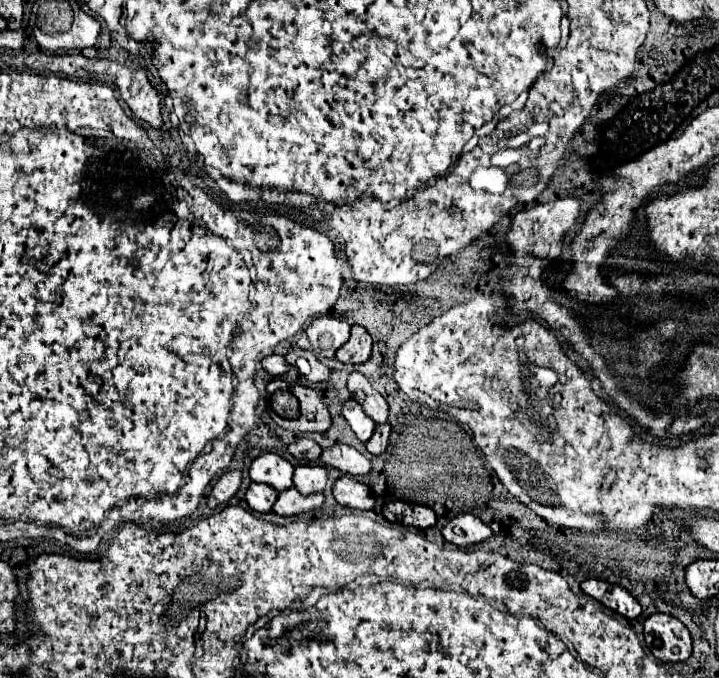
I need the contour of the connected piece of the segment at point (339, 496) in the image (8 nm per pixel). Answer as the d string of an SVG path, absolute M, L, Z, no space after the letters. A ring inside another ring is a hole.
M343 476L335 482L333 496L341 506L355 508L355 510L371 510L375 504L371 490L365 484L357 482L355 478L349 478L349 476Z

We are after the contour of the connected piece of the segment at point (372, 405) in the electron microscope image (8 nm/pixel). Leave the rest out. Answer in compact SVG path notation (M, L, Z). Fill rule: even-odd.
M351 372L349 380L347 380L347 390L351 392L353 400L357 400L363 406L363 412L375 422L375 424L385 424L387 416L389 416L389 406L385 402L385 398L369 384L369 380L359 374L359 372Z

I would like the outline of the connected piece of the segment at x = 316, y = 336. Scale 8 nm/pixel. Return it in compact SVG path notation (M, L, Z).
M325 316L325 318L315 318L305 332L311 342L311 350L317 356L333 358L337 348L341 348L347 342L349 330L351 326L347 322Z

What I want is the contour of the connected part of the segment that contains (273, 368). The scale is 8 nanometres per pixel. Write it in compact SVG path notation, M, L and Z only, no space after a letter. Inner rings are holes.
M275 354L263 358L263 360L261 360L261 366L263 366L263 370L265 370L269 376L273 376L273 378L283 376L283 374L289 370L285 356L275 356Z

